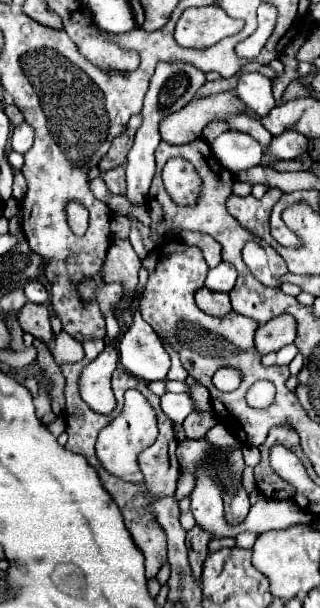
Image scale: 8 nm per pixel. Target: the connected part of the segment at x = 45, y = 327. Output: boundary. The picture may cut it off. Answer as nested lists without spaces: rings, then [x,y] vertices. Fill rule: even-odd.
[[[24,304],[24,308],[18,312],[18,324],[24,332],[32,334],[34,338],[40,338],[42,342],[50,342],[52,328],[50,328],[50,312],[42,304]]]

